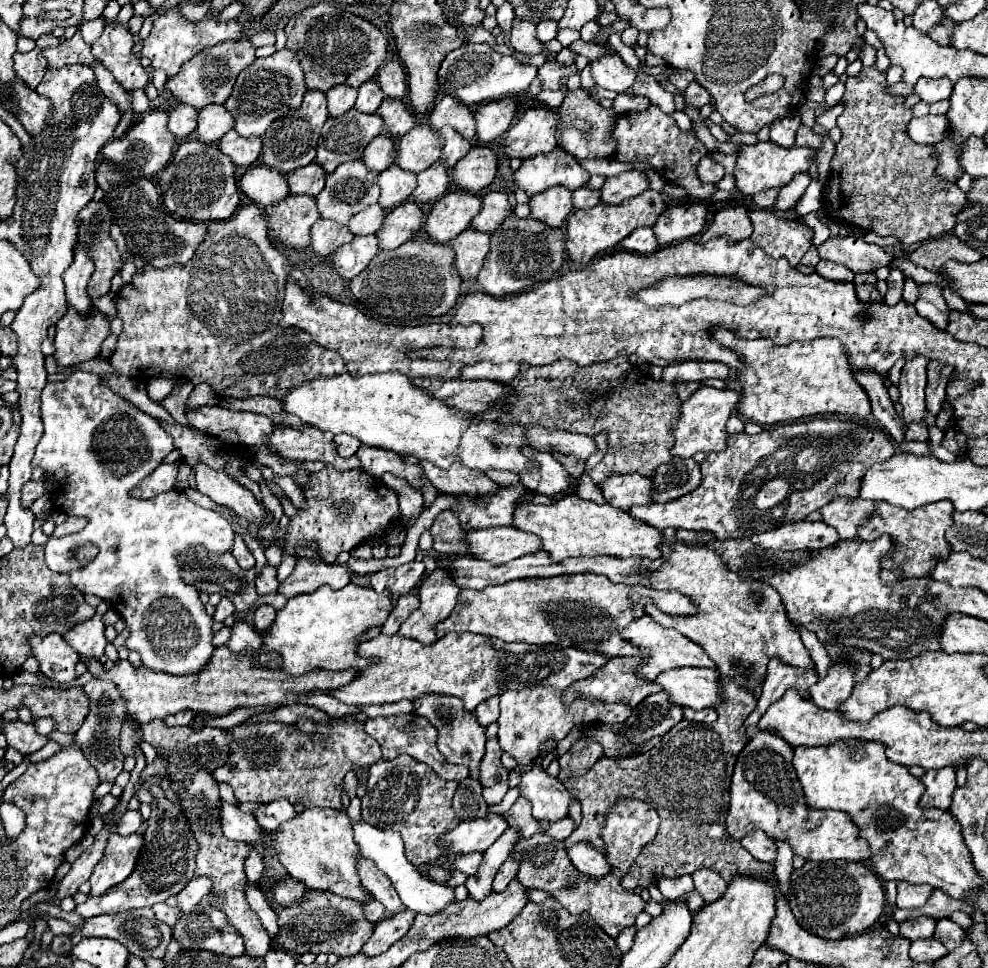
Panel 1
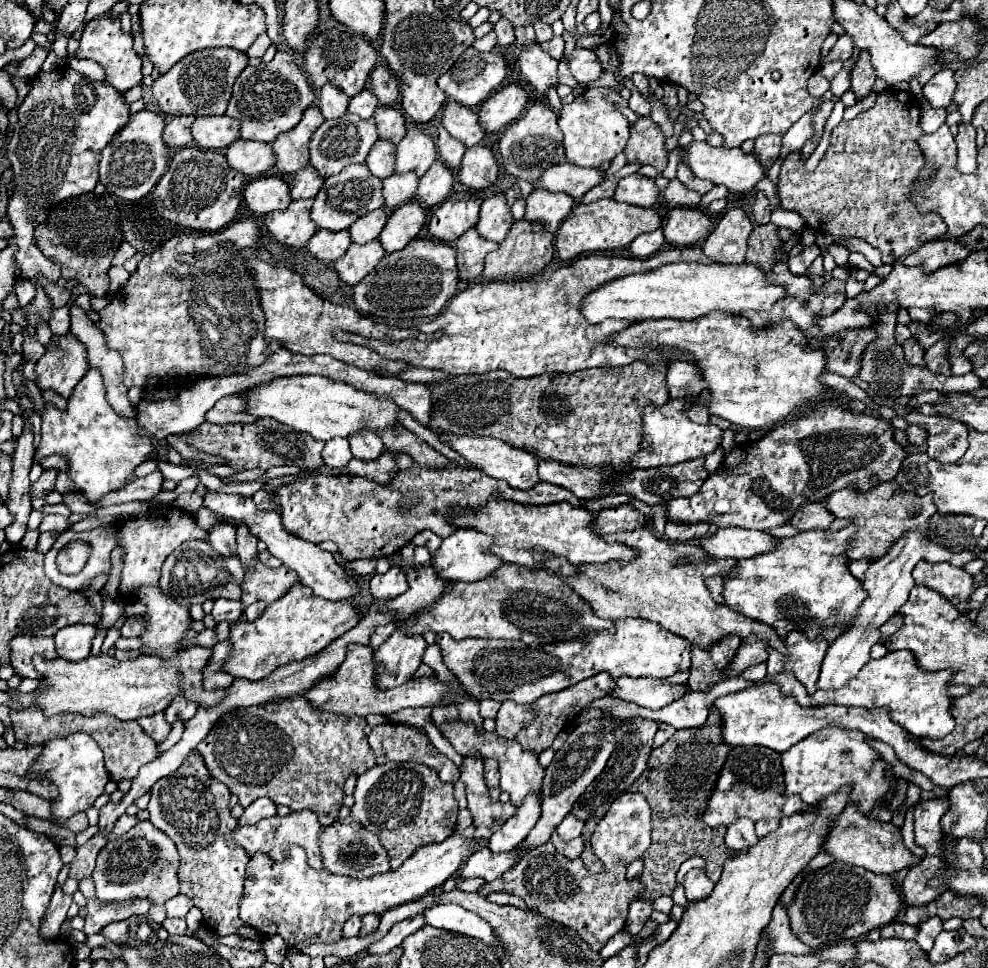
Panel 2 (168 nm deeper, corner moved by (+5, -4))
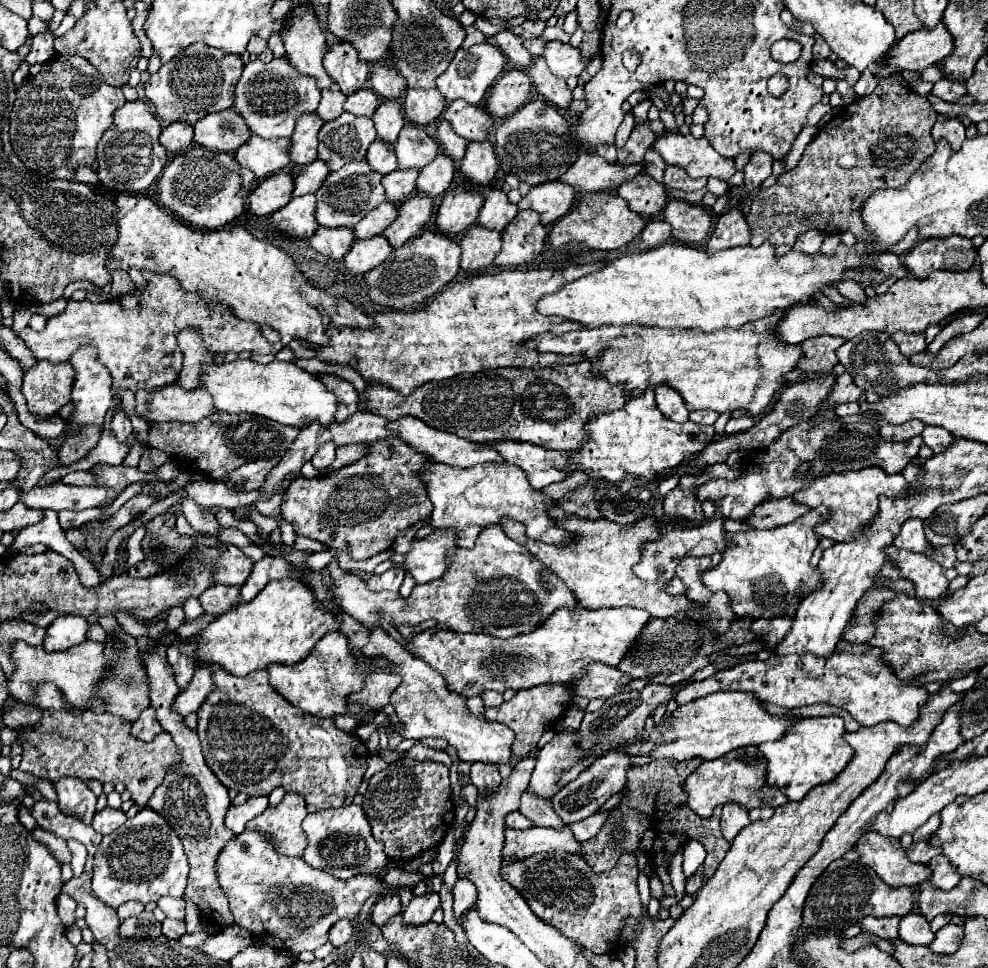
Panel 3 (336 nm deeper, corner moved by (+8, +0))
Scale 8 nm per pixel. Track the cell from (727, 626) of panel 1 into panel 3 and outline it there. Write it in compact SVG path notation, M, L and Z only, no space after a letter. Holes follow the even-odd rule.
M507 516L501 518L499 526L511 540L523 544L549 572L553 572L561 578L565 582L565 586L575 594L577 604L581 604L581 608L597 610L597 608L633 606L633 608L643 608L651 616L657 616L657 618L673 616L679 610L689 610L689 608L701 610L701 606L691 602L687 596L667 594L663 590L667 582L645 584L631 570L635 560L641 558L641 544L645 544L645 540L657 538L653 518L645 518L637 526L631 526L631 528L623 528L621 524L607 522L603 518L601 520L599 518L587 520L587 518L579 518L579 516L555 518L555 526L565 528L573 538L571 544L563 544L563 546L553 546L553 544L545 544L545 542L527 538L525 526L509 520Z

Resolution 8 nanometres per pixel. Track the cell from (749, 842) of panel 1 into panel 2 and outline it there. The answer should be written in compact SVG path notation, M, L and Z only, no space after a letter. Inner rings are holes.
M736 820L734 824L728 826L726 832L726 846L736 850L736 852L748 852L756 844L756 832L754 832L754 822L750 820Z

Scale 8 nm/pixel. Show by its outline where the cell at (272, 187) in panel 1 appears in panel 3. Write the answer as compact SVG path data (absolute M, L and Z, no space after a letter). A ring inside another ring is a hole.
M275 172L267 176L251 194L249 194L249 210L257 216L269 216L291 200L293 194L293 178L285 172Z

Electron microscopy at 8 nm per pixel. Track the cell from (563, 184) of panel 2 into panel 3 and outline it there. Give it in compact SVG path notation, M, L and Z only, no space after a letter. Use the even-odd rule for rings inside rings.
M581 154L573 168L561 176L561 182L579 188L577 192L611 192L641 172L645 172L645 160L625 166L621 162L611 164L597 154Z

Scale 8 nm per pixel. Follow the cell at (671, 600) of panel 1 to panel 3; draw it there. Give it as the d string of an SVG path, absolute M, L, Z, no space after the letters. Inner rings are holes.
M499 524L483 528L473 550L453 548L447 558L445 576L429 584L413 586L411 596L405 600L391 592L371 592L365 580L341 570L337 562L331 562L327 568L333 576L341 610L365 626L379 626L379 618L393 626L417 626L419 622L433 618L447 624L453 632L483 632L497 638L509 638L513 634L531 632L557 608L577 608L569 588L565 588L557 576L545 574L543 564L539 564L523 545L507 538Z

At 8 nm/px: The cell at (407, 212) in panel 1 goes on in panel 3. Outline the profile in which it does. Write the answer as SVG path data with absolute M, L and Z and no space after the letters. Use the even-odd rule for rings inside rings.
M415 194L403 202L397 220L385 228L383 236L389 238L389 244L393 244L393 248L401 248L405 242L421 234L431 216L431 198L425 194Z

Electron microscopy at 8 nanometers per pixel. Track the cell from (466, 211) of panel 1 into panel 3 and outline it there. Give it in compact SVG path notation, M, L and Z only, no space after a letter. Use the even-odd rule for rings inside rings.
M449 190L437 210L437 226L445 234L461 234L477 222L485 198L479 192Z

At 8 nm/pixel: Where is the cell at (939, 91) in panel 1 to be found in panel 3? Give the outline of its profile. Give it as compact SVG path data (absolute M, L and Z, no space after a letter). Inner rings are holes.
M941 78L939 82L935 82L933 86L933 94L945 102L957 102L957 98L967 94L967 88L963 84L953 84L953 80L945 80Z

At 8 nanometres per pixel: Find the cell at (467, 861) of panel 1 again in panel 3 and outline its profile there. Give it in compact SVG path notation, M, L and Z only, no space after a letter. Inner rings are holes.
M569 826L557 828L531 828L531 830L505 830L503 856L527 858L539 852L563 850L569 854L581 854L581 844L575 840Z

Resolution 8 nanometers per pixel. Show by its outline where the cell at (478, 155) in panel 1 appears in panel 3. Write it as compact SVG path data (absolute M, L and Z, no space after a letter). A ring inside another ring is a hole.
M469 142L467 154L461 160L461 174L475 184L489 184L497 172L497 156L493 144L485 142Z

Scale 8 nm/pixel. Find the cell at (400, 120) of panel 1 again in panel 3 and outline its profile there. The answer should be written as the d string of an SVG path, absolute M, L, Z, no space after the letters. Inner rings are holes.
M393 100L381 102L373 114L373 122L375 122L378 138L381 138L383 142L395 142L403 124L405 124L403 114L401 114L401 106Z

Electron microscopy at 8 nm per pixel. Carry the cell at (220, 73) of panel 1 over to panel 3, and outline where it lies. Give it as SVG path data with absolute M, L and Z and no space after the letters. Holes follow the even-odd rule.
M191 44L181 50L173 60L165 62L159 72L151 74L145 82L145 94L155 106L155 114L165 122L185 120L195 124L211 112L221 112L233 106L235 86L243 70L243 60L233 54L209 48L207 44Z

